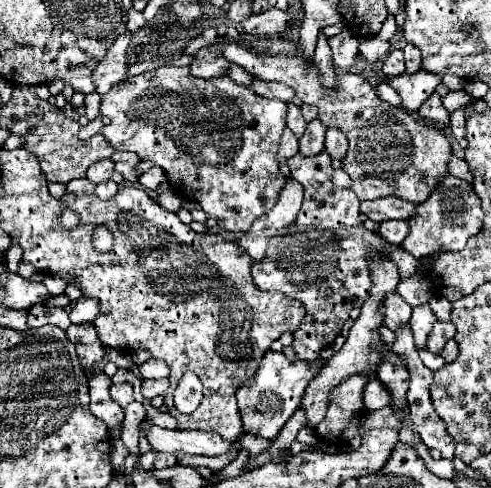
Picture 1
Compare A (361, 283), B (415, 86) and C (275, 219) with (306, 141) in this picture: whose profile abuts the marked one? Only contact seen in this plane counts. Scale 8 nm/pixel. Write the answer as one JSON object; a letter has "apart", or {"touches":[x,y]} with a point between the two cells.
{"A":{"touches":[309,156]},"B":"apart","C":"apart"}

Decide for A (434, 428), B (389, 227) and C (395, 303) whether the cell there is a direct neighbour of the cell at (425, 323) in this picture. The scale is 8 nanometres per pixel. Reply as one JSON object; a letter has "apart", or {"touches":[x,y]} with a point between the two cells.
{"A":{"touches":[413,338]},"B":"apart","C":{"touches":[409,317]}}

